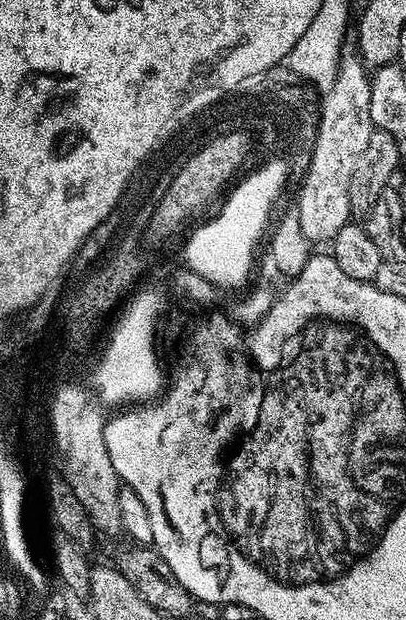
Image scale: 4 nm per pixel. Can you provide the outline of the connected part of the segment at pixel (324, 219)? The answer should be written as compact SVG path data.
M347 51L340 56L337 75L322 94L320 127L312 162L308 173L301 178L299 210L297 216L301 231L312 243L329 243L352 220L351 184L353 171L357 171L357 159L361 159L365 147L369 147L369 135L373 131L369 115L369 91L371 79L368 66L358 52Z

